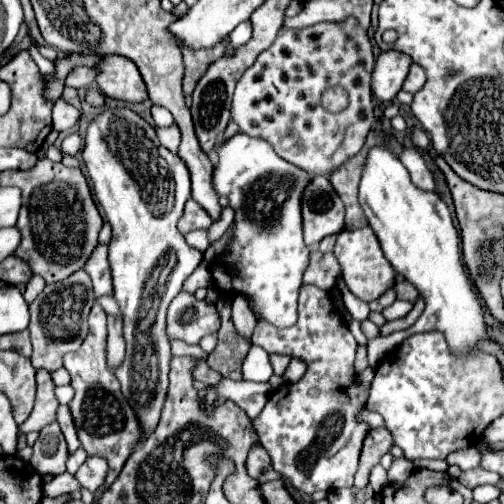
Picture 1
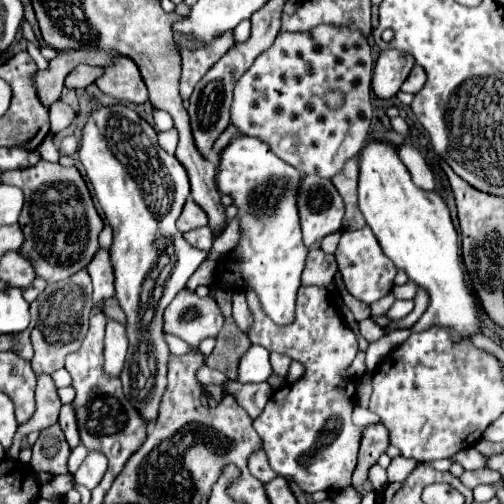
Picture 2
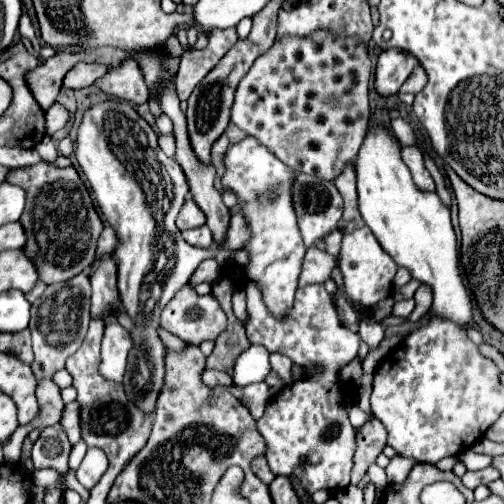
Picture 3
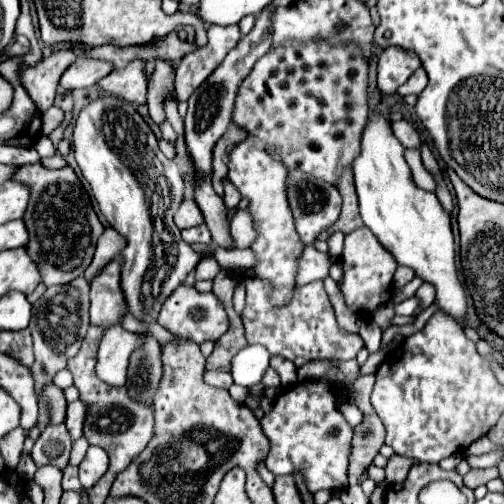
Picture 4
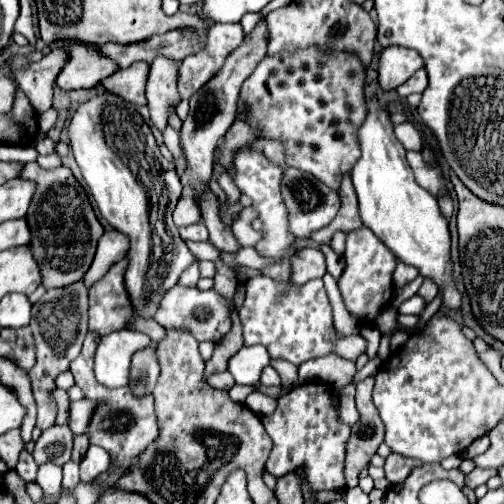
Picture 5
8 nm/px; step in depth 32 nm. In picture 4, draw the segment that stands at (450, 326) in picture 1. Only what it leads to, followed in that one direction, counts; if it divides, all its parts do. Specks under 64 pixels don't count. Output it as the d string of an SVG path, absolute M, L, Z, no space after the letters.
M372 112L362 130L362 152L352 164L354 184L360 200L360 216L380 244L398 264L414 268L416 276L436 286L438 308L454 318L466 314L466 292L462 290L454 266L454 236L450 216L442 210L436 194L418 188L404 160L404 146L392 132L392 124Z

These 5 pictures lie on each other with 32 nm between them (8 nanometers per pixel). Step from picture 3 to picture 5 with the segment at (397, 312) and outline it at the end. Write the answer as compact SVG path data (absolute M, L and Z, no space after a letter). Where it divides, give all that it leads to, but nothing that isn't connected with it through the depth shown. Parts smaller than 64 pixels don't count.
M416 294L412 300L406 300L406 302L398 308L398 312L400 312L400 314L422 314L424 308L426 308L424 302L426 302L426 300Z

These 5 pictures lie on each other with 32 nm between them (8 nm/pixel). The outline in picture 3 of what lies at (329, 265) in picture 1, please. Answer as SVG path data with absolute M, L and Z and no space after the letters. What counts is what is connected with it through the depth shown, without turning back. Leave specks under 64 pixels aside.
M310 246L304 254L304 260L302 260L302 272L298 278L298 286L326 282L330 278L334 264L336 264L334 256L318 250L316 246Z

